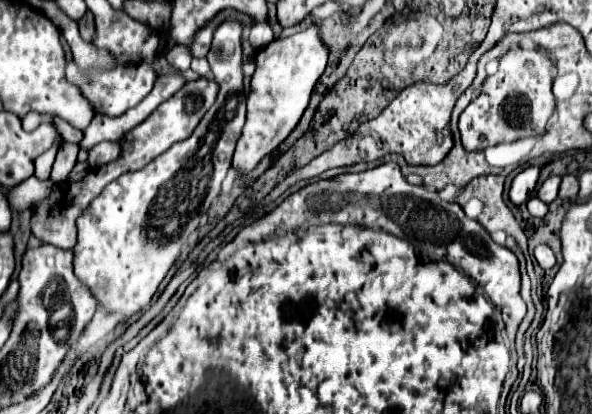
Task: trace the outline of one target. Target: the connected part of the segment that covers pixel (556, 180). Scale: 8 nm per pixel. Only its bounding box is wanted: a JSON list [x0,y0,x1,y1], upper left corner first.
[538,176,560,204]

